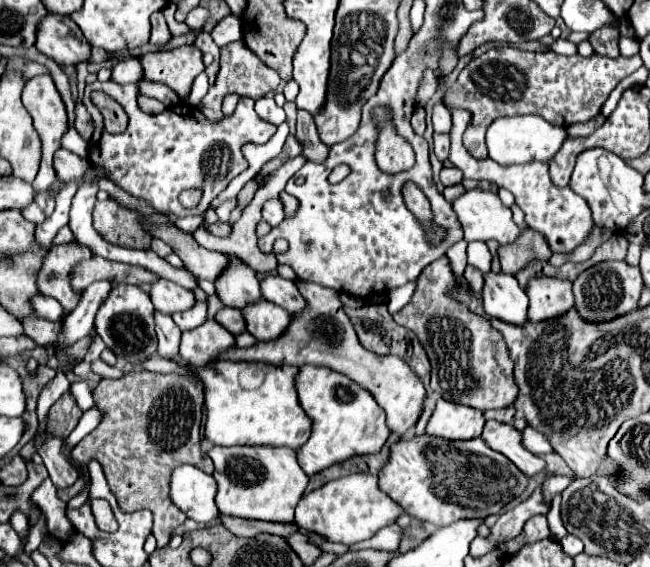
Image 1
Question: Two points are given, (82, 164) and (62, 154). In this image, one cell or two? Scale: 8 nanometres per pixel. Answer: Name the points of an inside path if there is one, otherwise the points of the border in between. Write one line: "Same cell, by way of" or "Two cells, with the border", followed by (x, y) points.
Same cell, by way of (72, 164)

